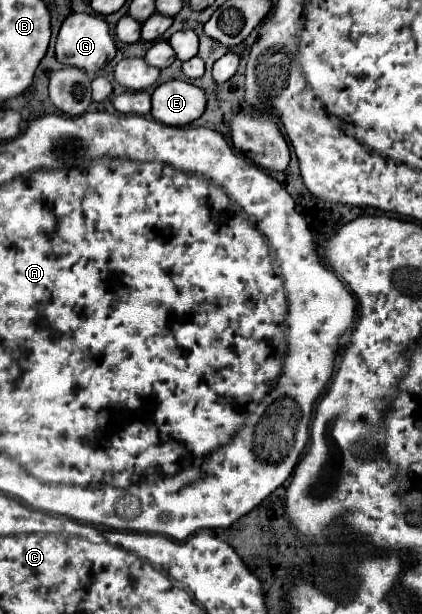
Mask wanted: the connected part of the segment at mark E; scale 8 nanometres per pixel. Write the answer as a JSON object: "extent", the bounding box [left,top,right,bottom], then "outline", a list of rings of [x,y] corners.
{"extent":[152,80,206,126],"outline":[[[170,80],[152,92],[152,116],[168,126],[186,126],[206,108],[206,94],[188,82]]]}

